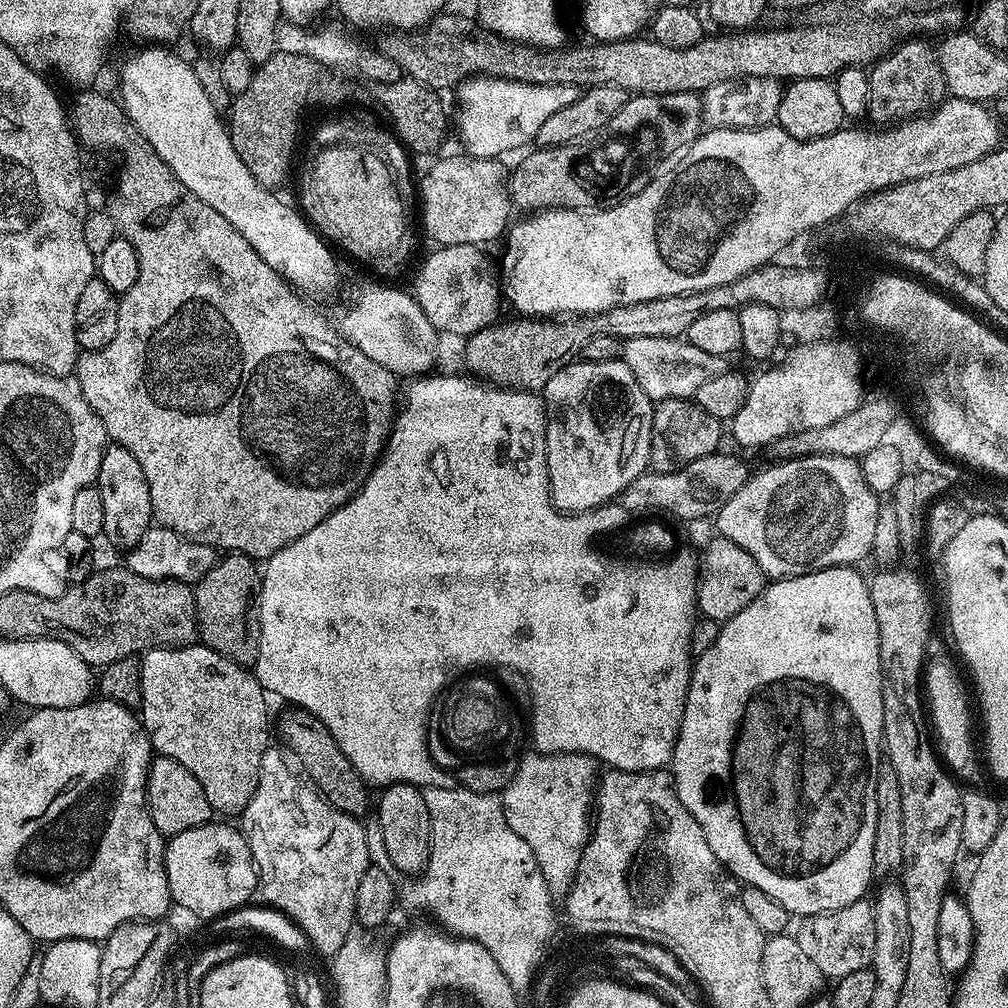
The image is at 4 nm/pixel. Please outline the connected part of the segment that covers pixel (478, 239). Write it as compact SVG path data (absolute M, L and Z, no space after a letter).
M459 155L438 161L425 174L424 181L419 181L418 200L421 205L424 203L424 232L436 246L485 246L499 236L501 239L513 219L510 180L499 159Z

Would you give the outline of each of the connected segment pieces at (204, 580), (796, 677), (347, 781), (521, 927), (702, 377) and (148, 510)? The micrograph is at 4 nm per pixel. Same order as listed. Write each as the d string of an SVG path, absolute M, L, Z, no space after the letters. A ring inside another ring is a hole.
M240 552L224 554L196 581L196 626L199 643L213 648L236 664L255 665L260 645L260 582L257 561Z
M841 566L839 568L818 570L817 572L802 574L801 576L790 576L782 580L772 580L771 583L760 591L758 598L754 598L754 602L750 602L750 606L746 606L746 610L738 610L738 614L734 614L734 618L723 621L720 625L718 638L714 638L714 646L710 646L710 650L706 650L706 654L695 657L692 666L692 681L688 683L688 697L684 703L682 726L676 739L676 745L672 751L670 771L672 781L676 783L676 793L678 794L678 798L682 798L682 806L686 806L686 810L690 810L690 814L694 814L698 826L702 826L702 834L706 834L706 842L710 846L710 850L719 858L721 864L728 869L729 873L740 881L741 885L749 888L757 888L766 894L770 894L770 898L774 898L774 902L781 904L788 913L796 918L830 914L831 912L842 910L842 906L850 906L854 902L863 900L866 896L864 891L867 890L868 883L873 883L874 880L872 863L874 862L875 819L878 818L875 788L882 767L882 745L884 742L882 666L880 665L878 618L874 618L874 602L870 598L870 590L868 589L869 581L866 579L866 576L864 580L863 574L856 571L860 570L852 566Z
M295 706L289 707L287 710L289 712L284 712L280 716L280 736L285 740L281 741L289 752L293 752L295 756L303 760L304 767L321 796L348 816L364 818L367 812L369 815L369 785L358 774L358 770L354 770L350 758L346 758L346 754L342 754L338 742L334 742L334 738L330 734L330 730L326 726L322 726L322 722L318 722L318 718L314 718L306 711Z
M459 786L426 788L423 794L430 810L430 854L416 878L420 880L412 884L413 898L425 904L449 933L478 942L490 950L490 958L502 966L502 974L506 974L512 989L518 994L527 993L545 959L543 956L550 944L548 939L556 924L556 912L552 909L554 893L542 874L540 863L534 858L534 850L510 830L499 795L474 794L474 790Z
M630 338L625 341L622 359L630 366L630 374L646 390L646 394L654 402L678 398L687 400L695 397L698 386L718 378L723 372L729 371L729 361L722 356L706 354L706 350L698 350L687 338Z
M105 447L95 487L100 489L102 506L106 510L103 535L108 536L109 542L117 544L121 550L132 548L154 524L150 486L146 486L146 478L142 474L142 466L138 466L138 458L134 458L134 454L130 454L130 450L125 448Z

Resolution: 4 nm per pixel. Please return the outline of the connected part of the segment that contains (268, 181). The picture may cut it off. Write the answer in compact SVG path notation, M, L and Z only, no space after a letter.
M275 54L255 69L250 86L235 93L231 101L226 127L234 142L234 150L238 150L238 158L246 162L246 170L258 178L263 188L279 189L279 184L288 176L292 151L296 148L296 136L302 132L296 124L301 97L301 85L293 56Z

